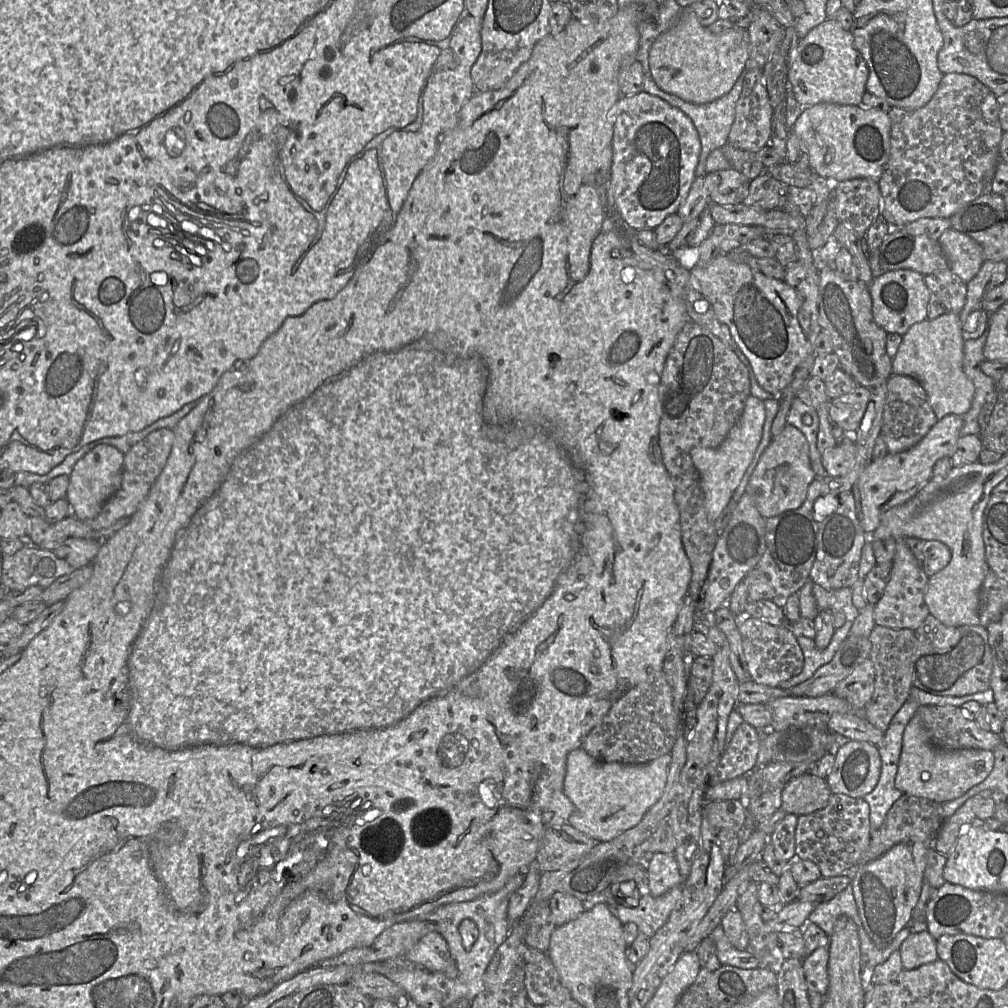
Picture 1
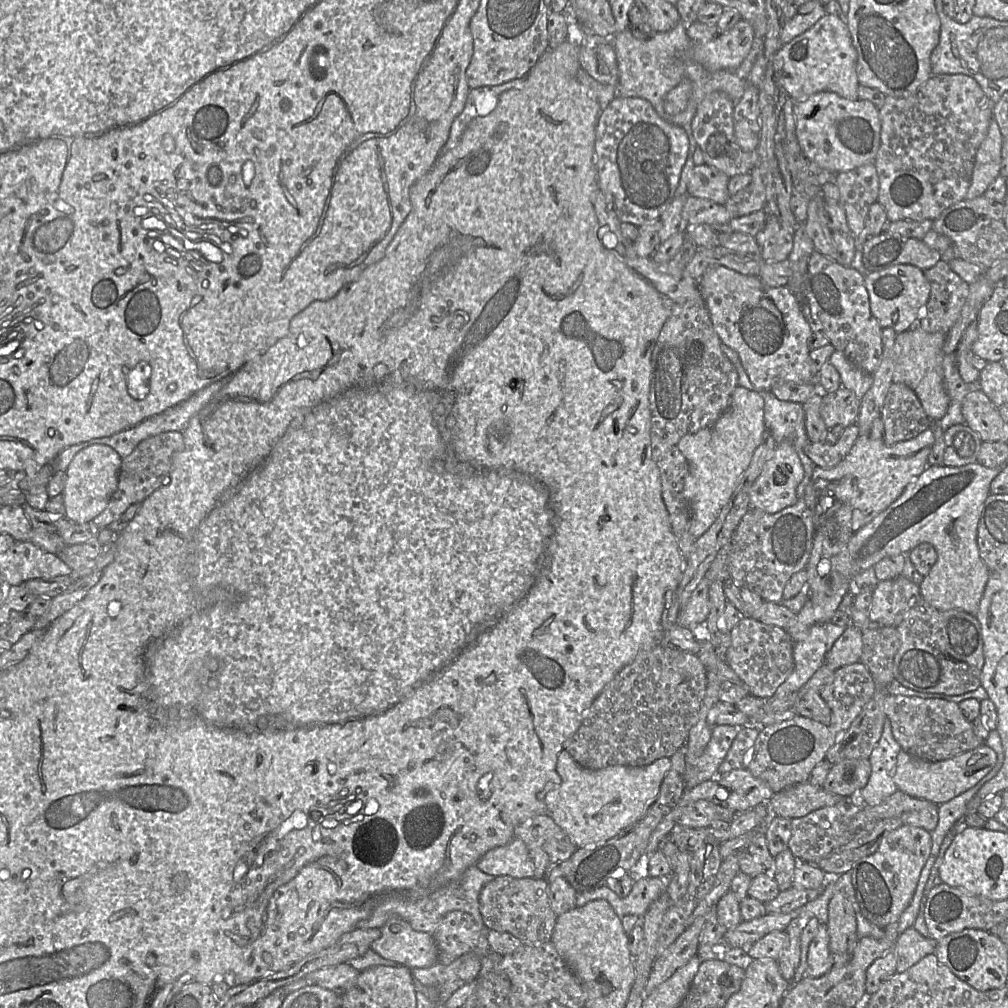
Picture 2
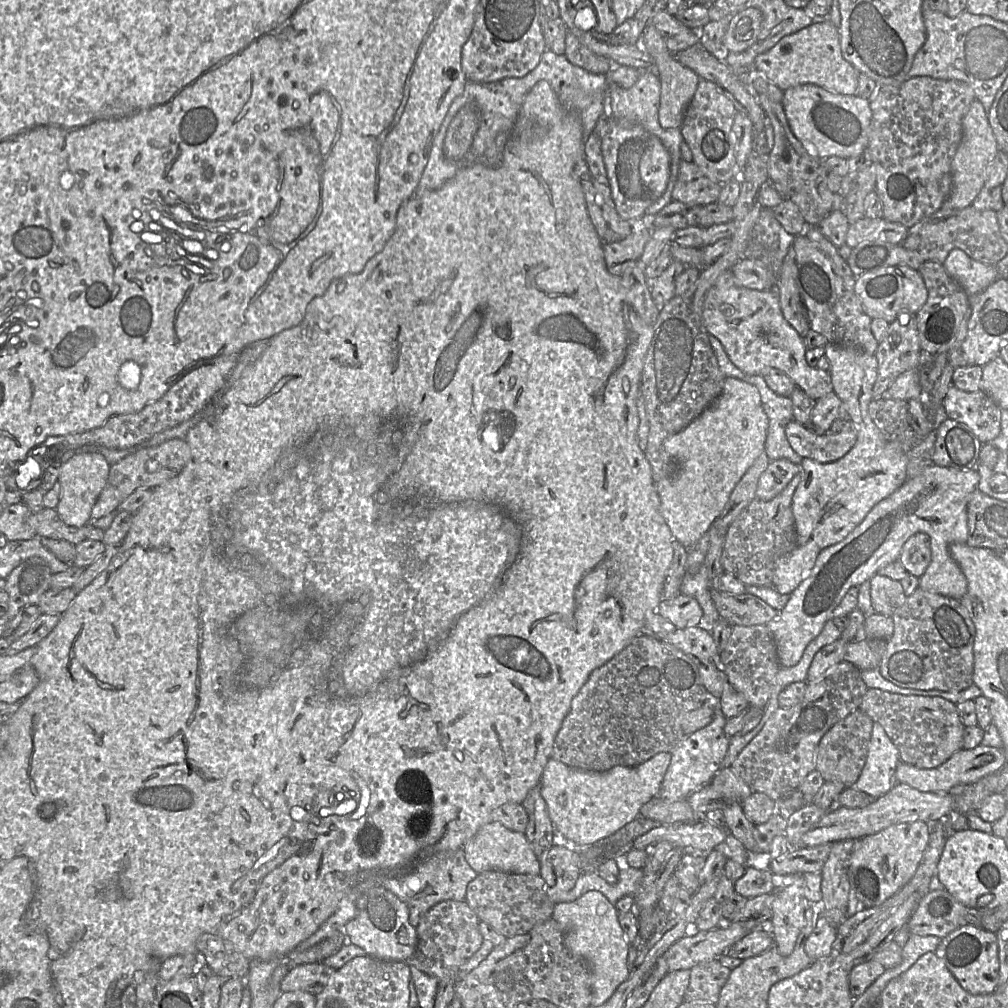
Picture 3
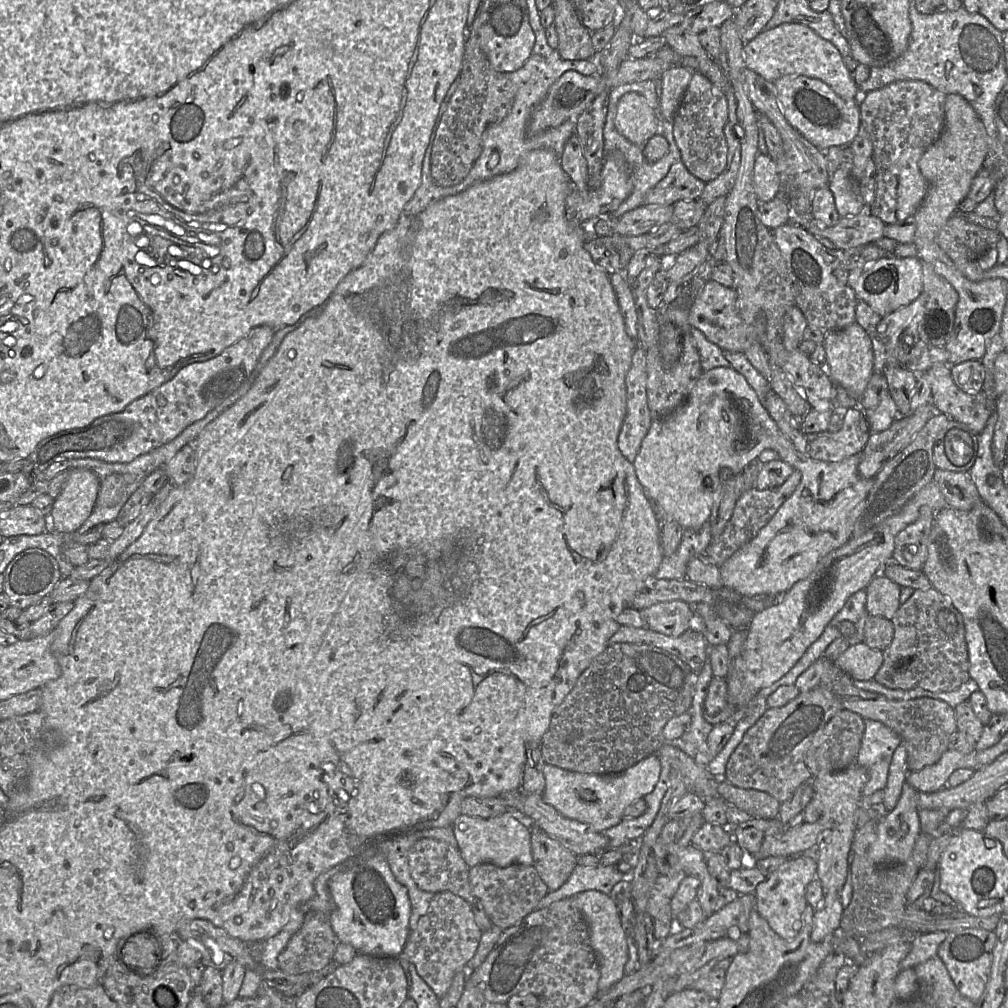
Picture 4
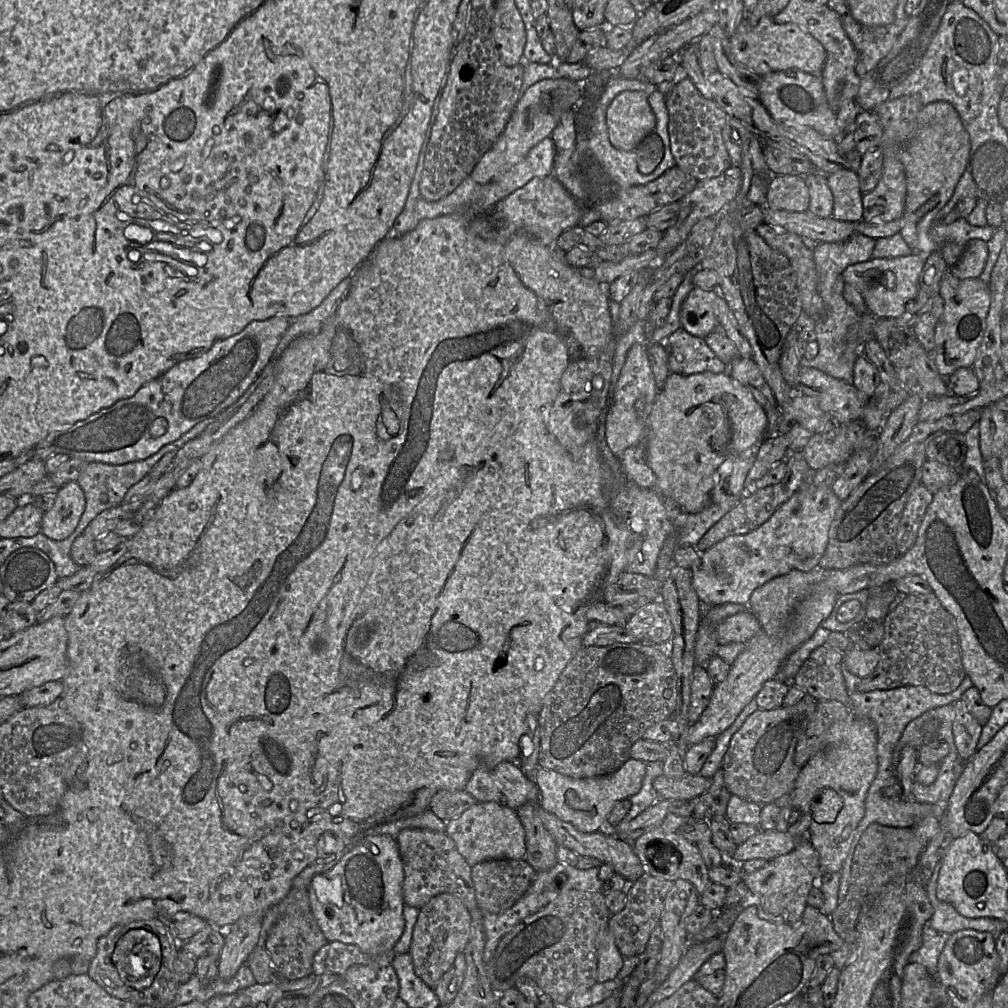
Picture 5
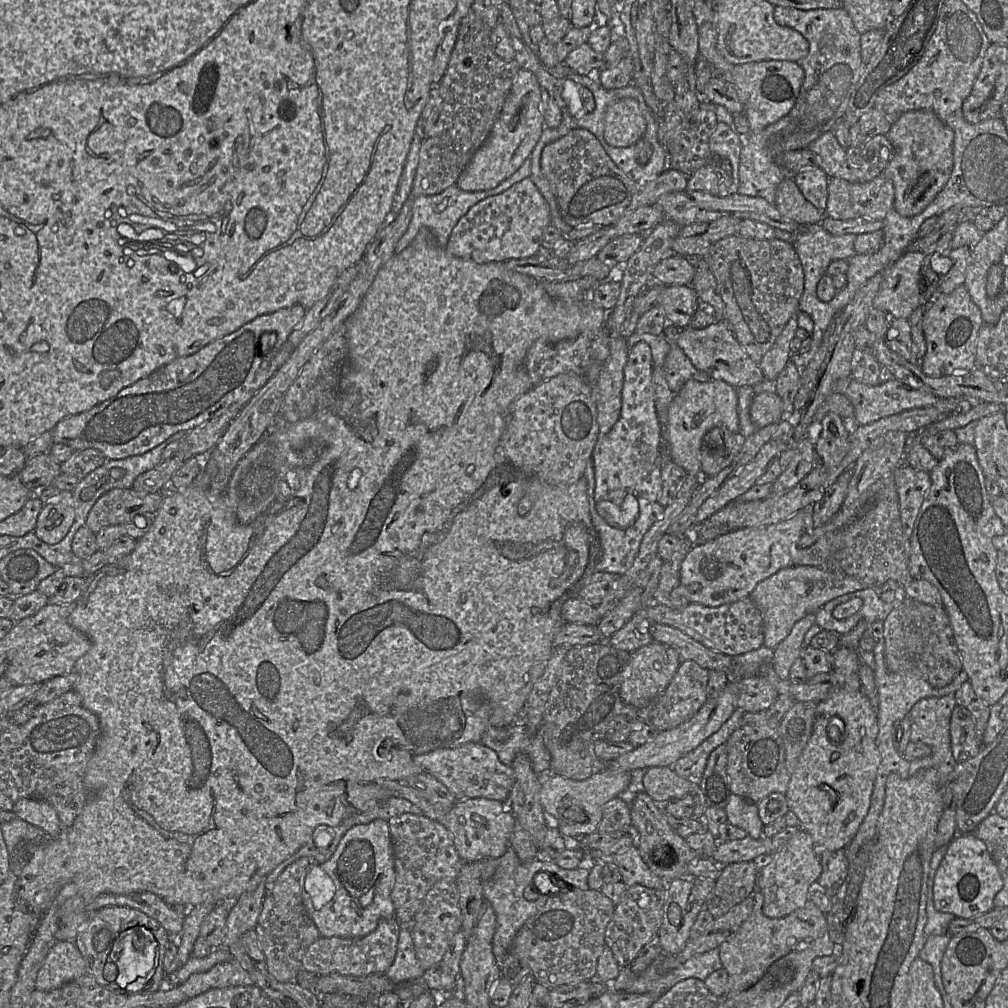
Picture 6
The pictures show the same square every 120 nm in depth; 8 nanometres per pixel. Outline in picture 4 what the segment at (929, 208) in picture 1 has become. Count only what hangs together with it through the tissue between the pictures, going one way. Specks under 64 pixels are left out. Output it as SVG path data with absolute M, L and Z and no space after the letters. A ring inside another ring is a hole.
M899 80L861 96L861 124L871 138L876 166L875 200L867 211L885 224L896 224L913 216L924 200L928 183L919 169L919 160L944 130L946 96L922 80Z

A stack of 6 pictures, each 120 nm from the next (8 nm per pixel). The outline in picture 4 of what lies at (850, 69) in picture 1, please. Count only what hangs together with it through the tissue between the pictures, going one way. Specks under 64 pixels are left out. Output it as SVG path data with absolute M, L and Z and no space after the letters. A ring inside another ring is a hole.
M784 23L769 30L763 30L743 46L746 67L774 82L787 75L801 75L826 83L844 100L857 100L858 85L853 73L844 64L839 50L807 26L798 23Z

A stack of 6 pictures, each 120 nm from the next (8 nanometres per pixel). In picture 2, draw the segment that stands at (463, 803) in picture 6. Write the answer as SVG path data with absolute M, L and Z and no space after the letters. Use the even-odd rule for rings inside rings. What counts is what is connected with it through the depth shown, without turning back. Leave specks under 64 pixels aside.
M517 837L506 845L488 851L477 862L477 865L482 871L494 877L531 878L535 870L530 849Z

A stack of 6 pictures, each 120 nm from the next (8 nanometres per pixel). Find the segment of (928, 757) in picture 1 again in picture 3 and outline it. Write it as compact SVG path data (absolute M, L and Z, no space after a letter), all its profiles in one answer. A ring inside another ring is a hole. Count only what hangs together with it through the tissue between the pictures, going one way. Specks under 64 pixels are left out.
M979 745L972 749L956 751L948 760L936 768L917 768L913 765L899 762L896 768L896 782L907 784L922 792L949 792L958 784L969 785L980 778L997 772L1006 763L1003 748Z

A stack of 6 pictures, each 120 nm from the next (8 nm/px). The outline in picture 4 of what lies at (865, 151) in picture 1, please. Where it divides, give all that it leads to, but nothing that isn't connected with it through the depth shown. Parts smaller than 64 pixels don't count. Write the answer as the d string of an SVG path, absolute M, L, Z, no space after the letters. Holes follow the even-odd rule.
M787 75L774 81L782 112L803 137L821 151L832 146L849 146L861 125L860 102L844 100L826 83L801 75Z

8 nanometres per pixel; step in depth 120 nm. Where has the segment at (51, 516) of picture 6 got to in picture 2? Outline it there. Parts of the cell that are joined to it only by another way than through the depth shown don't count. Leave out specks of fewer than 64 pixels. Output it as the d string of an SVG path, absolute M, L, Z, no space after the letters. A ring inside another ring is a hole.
M93 444L80 450L70 462L62 492L65 517L76 524L91 522L107 507L117 489L122 458L110 446Z

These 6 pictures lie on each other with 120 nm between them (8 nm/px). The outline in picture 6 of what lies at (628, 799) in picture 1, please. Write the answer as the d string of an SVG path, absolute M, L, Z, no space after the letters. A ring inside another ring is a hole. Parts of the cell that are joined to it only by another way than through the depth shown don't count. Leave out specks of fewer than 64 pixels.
M604 770L585 780L573 780L554 773L540 773L540 804L554 819L554 826L565 837L582 837L597 831L603 807L627 789L631 771Z

